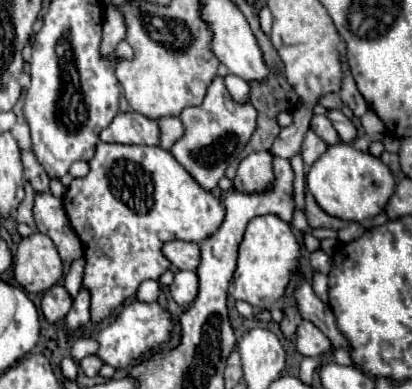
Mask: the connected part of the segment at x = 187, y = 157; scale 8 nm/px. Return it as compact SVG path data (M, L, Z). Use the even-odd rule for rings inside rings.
M216 75L208 87L204 103L198 107L184 109L180 119L184 123L184 135L174 143L170 153L196 179L196 183L202 189L212 191L218 185L218 181L224 177L228 163L240 155L240 151L246 147L250 135L254 133L256 109L250 103L238 105L230 97L230 93L224 85L224 77Z

